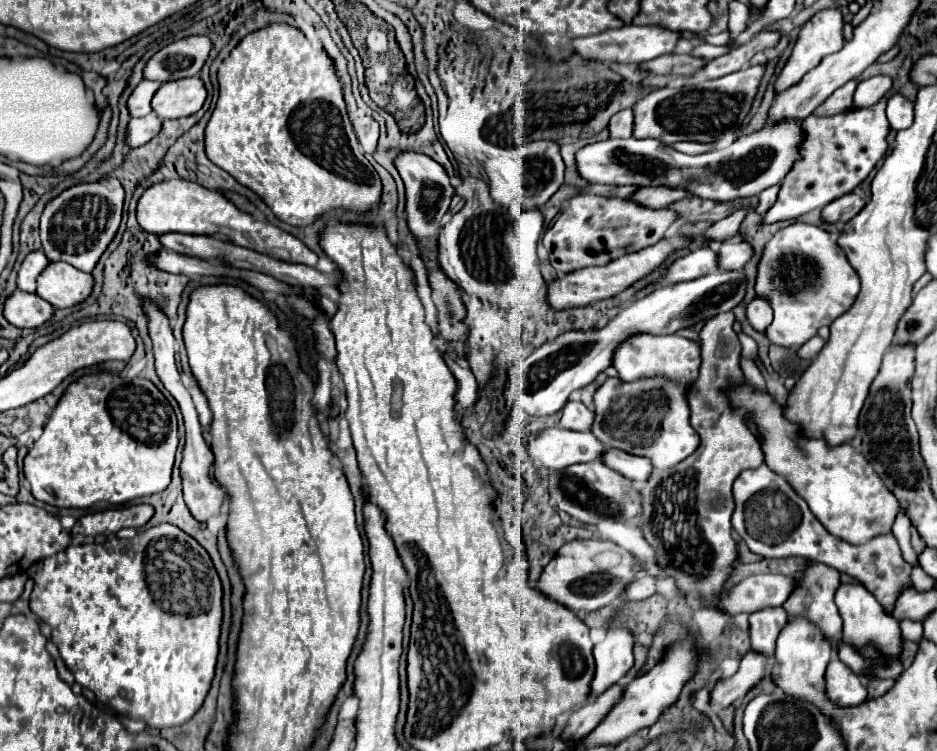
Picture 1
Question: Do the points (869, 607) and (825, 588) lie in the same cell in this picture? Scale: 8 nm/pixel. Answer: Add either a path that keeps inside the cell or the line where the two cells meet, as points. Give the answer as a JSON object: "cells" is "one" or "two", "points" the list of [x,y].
{"cells":"two","points":[[841,584],[838,587],[838,590],[835,594],[835,602],[840,617],[843,621],[843,634],[841,636]]}

